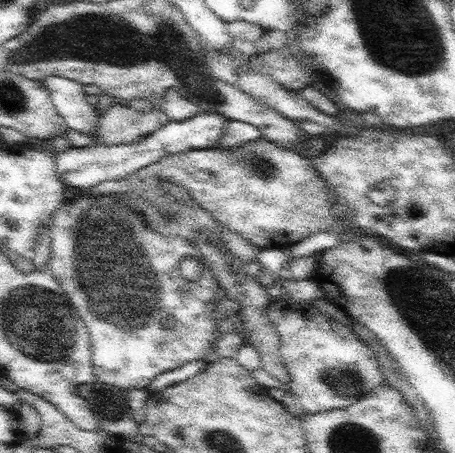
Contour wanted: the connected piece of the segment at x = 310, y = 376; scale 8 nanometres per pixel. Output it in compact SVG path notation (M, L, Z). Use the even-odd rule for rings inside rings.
M286 292L271 300L266 309L270 322L280 336L280 354L288 373L290 373L289 388L293 391L297 403L307 414L333 411L350 407L359 401L366 393L382 386L385 380L376 353L363 340L358 338L353 328L343 325L331 316L316 308L312 302L298 303Z

